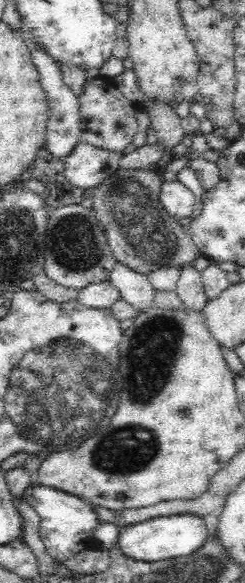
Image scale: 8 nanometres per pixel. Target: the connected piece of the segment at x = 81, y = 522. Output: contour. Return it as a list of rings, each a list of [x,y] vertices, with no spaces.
[[[35,480],[25,486],[22,495],[41,517],[39,535],[46,551],[54,559],[59,559],[61,564],[83,550],[98,547],[93,539],[93,532],[101,521],[95,515],[93,505],[90,505],[87,500],[57,488],[41,485]]]

